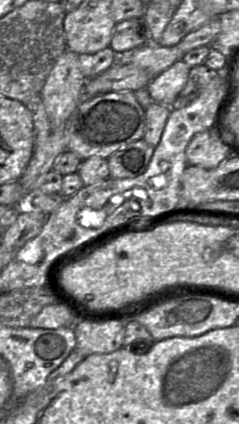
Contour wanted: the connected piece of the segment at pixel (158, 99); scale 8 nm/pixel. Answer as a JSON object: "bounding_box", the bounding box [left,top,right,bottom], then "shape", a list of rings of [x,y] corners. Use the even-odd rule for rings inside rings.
{"bounding_box":[147,59,190,106],"shape":[[[180,59],[154,77],[147,85],[152,100],[155,103],[171,106],[185,87],[189,71],[190,67]]]}

